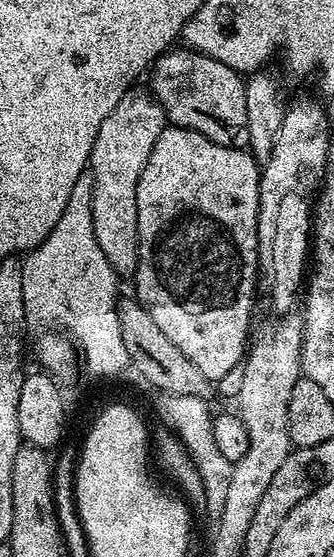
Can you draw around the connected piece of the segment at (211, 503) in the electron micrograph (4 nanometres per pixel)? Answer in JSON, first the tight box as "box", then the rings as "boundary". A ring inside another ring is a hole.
{"box":[155,393,233,520],"boundary":[[[160,393],[157,398],[159,399],[155,402],[156,416],[164,422],[162,425],[182,442],[201,474],[201,481],[205,486],[206,517],[218,520],[225,508],[229,483],[233,477],[233,464],[225,460],[225,455],[217,448],[217,440],[213,437],[213,410],[207,407],[208,399],[167,393]]]}

